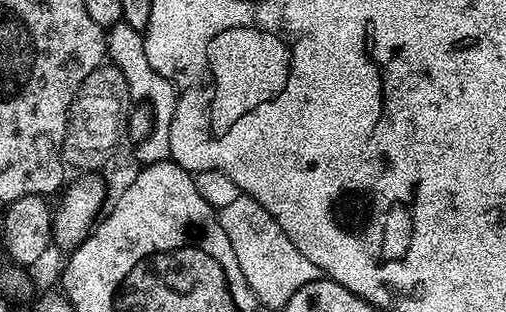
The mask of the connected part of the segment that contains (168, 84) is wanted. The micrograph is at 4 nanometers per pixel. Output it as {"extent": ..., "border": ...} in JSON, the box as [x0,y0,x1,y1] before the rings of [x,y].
{"extent":[107,22,177,165],"border":[[[122,22],[115,24],[107,32],[107,56],[110,63],[119,68],[121,74],[125,76],[132,101],[139,102],[139,99],[143,99],[151,103],[151,133],[139,144],[139,156],[143,159],[142,163],[149,165],[170,157],[169,126],[173,122],[177,93],[174,83],[168,77],[157,74],[153,66],[149,66],[149,54],[145,54],[143,37],[144,33],[133,30],[133,26]]]}

